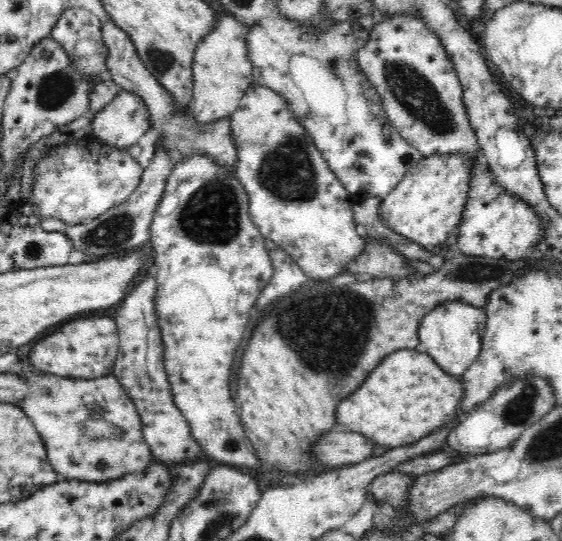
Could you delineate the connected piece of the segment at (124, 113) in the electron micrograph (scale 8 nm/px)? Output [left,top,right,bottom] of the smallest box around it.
[91,91,151,150]

